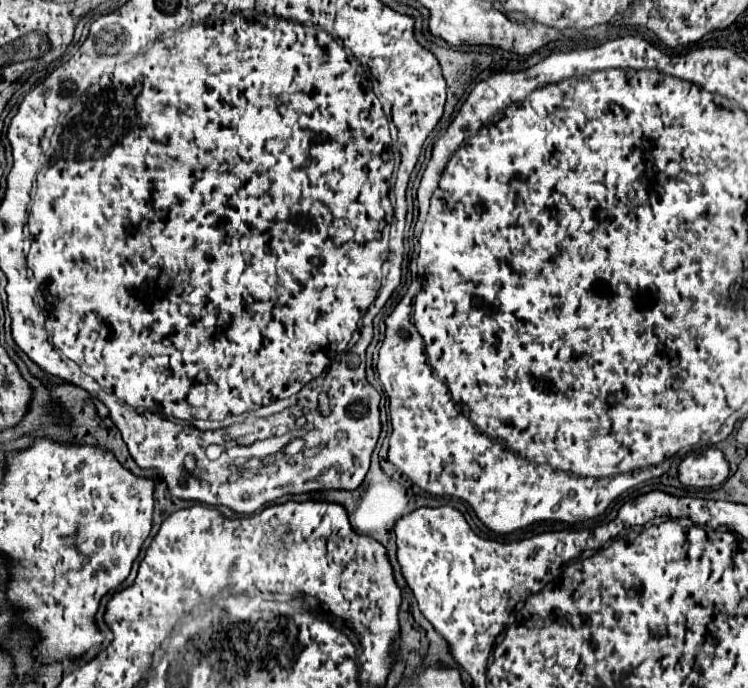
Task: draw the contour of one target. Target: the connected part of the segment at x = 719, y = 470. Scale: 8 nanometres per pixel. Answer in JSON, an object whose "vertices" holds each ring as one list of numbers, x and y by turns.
{"vertices":[[706,449,698,455,688,455,678,467,678,479,688,487,714,487,728,479,730,465,720,449]]}

